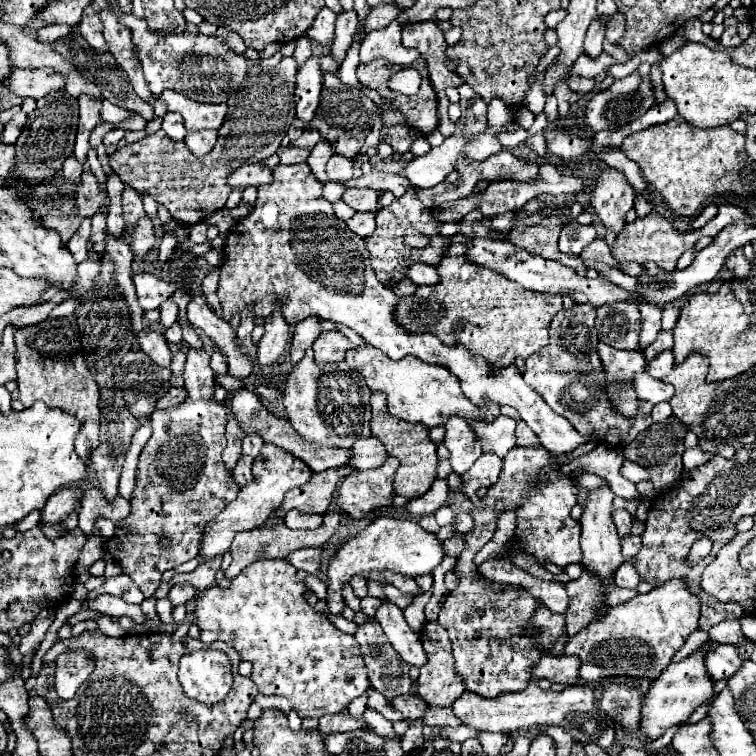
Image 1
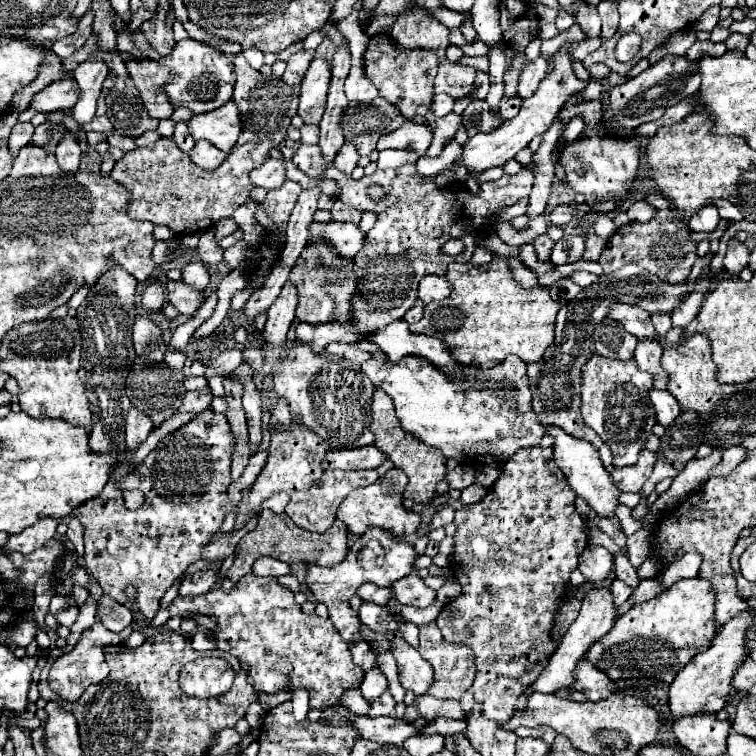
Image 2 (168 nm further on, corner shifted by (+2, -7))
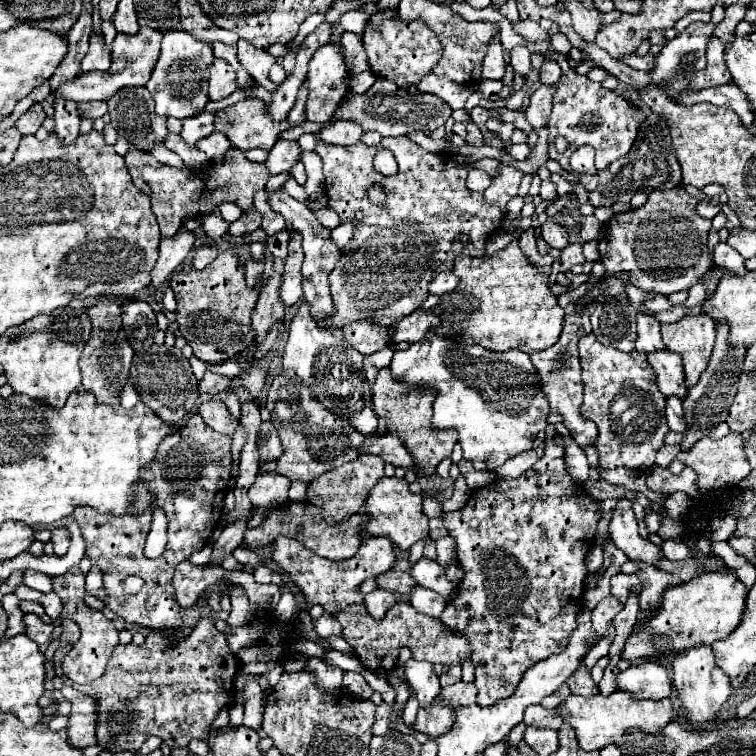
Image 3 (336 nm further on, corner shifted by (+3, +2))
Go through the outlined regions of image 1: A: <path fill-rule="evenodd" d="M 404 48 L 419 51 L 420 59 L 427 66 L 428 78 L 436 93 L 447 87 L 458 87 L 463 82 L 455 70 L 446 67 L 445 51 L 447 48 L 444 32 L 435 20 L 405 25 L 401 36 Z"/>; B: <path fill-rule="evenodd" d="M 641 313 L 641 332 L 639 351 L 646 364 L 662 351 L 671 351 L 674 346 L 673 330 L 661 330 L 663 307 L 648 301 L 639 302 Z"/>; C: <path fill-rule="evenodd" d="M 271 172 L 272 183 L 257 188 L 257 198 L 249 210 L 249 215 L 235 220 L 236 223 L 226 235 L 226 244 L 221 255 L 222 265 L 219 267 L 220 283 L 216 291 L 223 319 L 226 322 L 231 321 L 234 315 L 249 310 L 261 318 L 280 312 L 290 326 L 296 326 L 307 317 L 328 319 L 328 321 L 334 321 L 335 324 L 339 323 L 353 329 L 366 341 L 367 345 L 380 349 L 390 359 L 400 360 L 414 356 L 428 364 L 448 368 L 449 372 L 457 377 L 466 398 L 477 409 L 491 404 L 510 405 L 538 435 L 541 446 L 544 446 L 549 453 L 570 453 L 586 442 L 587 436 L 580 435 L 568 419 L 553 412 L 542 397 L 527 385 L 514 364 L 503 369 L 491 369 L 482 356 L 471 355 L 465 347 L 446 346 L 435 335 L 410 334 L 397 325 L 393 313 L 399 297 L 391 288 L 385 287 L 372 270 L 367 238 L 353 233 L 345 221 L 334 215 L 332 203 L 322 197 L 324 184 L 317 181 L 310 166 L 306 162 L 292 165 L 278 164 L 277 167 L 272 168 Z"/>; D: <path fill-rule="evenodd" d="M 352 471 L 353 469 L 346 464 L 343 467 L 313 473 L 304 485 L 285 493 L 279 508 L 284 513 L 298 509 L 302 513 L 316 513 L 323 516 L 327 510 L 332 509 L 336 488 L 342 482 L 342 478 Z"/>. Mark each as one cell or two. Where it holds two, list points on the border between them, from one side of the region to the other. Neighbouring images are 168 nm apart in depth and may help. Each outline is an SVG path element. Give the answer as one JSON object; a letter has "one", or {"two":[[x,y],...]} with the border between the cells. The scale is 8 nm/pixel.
{"A":"one","B":{"two":[[661,330],[652,342],[642,352]]},"C":"one","D":"one"}

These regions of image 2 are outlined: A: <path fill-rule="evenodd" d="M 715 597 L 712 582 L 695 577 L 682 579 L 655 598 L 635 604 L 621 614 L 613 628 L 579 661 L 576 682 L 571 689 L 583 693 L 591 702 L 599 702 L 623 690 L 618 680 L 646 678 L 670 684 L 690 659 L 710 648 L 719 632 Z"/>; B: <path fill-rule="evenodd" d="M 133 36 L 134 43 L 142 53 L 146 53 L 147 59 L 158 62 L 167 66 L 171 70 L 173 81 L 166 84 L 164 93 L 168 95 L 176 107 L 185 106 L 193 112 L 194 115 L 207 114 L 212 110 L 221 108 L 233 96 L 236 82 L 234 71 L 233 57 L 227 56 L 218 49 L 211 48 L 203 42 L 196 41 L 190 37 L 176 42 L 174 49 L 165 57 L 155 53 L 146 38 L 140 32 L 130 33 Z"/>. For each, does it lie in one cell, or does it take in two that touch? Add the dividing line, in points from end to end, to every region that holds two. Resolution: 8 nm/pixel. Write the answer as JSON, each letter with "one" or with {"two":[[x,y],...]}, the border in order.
{"A":{"two":[[584,659],[591,661],[611,679],[617,681]]},"B":"one"}

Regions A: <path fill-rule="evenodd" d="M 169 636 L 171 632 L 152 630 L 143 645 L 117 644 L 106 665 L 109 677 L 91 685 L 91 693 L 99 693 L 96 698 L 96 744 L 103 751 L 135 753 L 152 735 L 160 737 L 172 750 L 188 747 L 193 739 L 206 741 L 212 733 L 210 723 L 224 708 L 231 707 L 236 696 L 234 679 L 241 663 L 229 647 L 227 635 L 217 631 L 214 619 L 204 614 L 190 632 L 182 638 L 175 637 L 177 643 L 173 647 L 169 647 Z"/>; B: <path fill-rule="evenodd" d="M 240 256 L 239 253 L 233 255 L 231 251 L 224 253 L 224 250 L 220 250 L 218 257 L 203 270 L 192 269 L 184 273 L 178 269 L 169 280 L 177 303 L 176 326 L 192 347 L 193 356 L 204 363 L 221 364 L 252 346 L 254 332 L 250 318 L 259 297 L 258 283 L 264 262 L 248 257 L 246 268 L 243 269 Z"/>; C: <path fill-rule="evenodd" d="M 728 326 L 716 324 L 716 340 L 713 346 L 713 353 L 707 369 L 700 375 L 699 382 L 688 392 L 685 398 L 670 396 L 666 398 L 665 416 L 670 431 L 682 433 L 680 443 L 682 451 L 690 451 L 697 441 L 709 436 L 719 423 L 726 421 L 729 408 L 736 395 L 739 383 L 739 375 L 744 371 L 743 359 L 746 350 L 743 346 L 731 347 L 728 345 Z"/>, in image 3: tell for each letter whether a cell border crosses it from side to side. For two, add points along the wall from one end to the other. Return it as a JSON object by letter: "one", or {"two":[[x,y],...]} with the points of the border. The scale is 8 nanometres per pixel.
{"A":"one","B":{"two":[[244,269],[244,280],[251,287],[257,285]]},"C":{"two":[[682,398],[681,407],[685,424],[682,432]]}}

